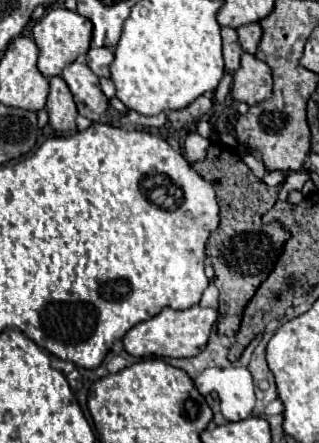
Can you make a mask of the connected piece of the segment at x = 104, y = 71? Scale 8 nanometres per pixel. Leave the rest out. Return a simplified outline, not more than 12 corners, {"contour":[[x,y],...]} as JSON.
{"contour":[[90,47],[86,65],[108,77],[114,53],[108,47]]}

